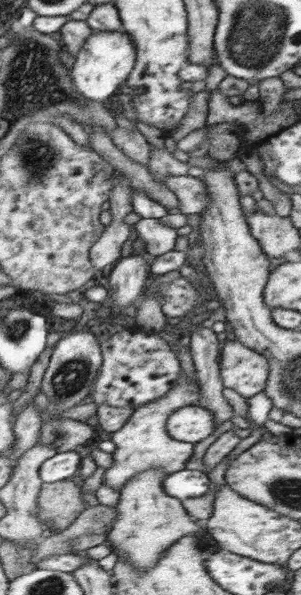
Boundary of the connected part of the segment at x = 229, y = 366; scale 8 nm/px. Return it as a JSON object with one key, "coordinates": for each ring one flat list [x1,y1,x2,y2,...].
{"coordinates":[[234,339,224,345,220,356,220,376,224,387,235,389,246,399,264,391,269,364,263,355]]}

